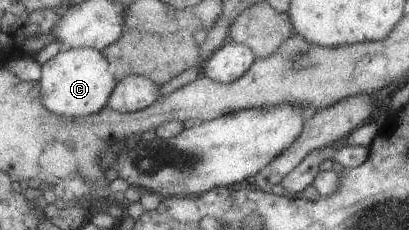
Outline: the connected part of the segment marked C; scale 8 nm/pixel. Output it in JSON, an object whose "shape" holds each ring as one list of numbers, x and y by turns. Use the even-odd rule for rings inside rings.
{"shape":[[91,47,64,48,41,66,42,99,54,113,70,117,86,117,108,106,119,78,109,59]]}

